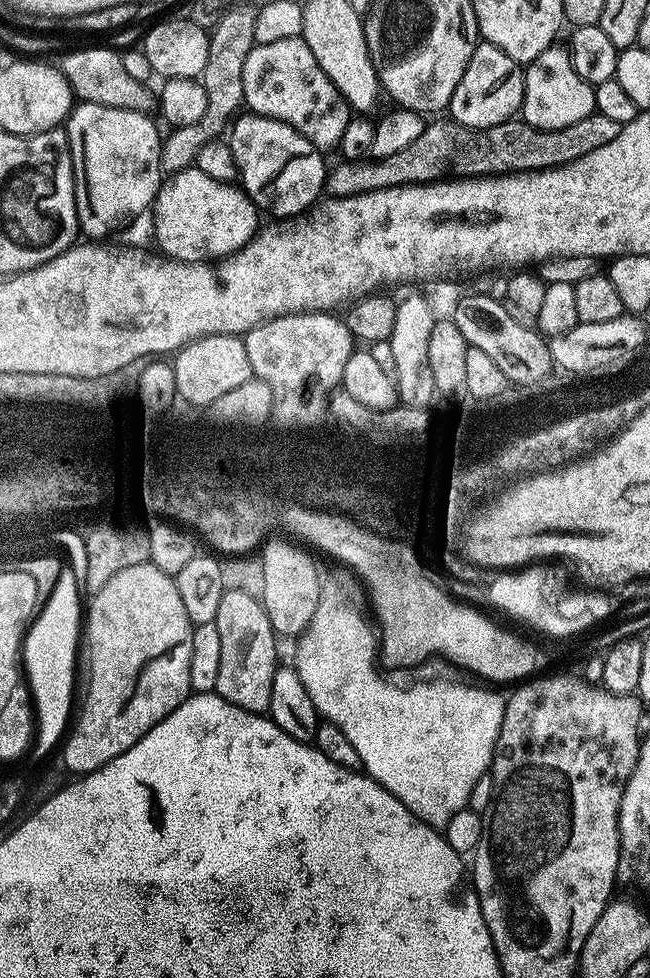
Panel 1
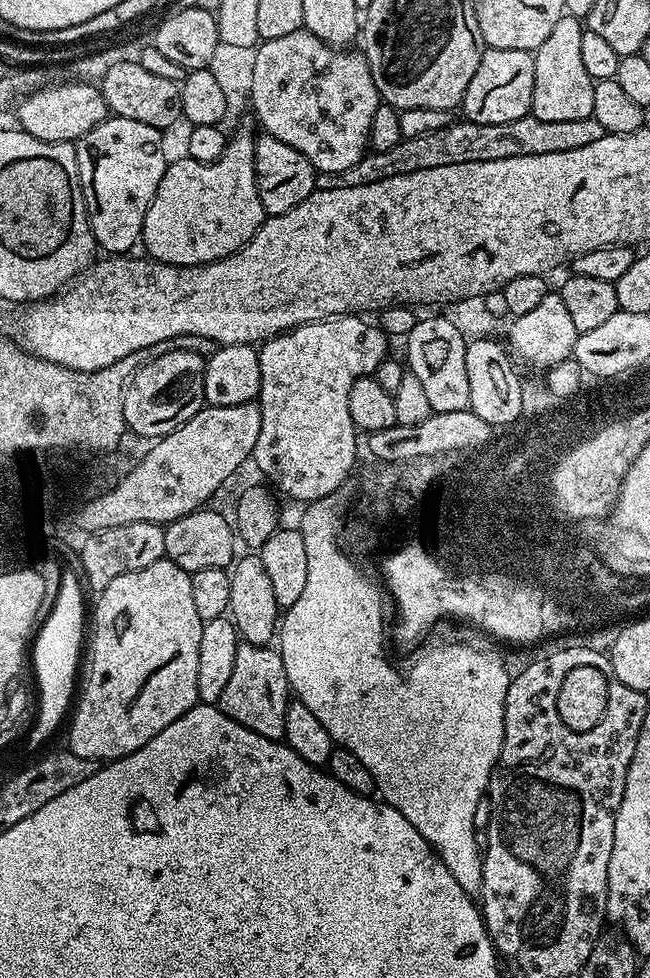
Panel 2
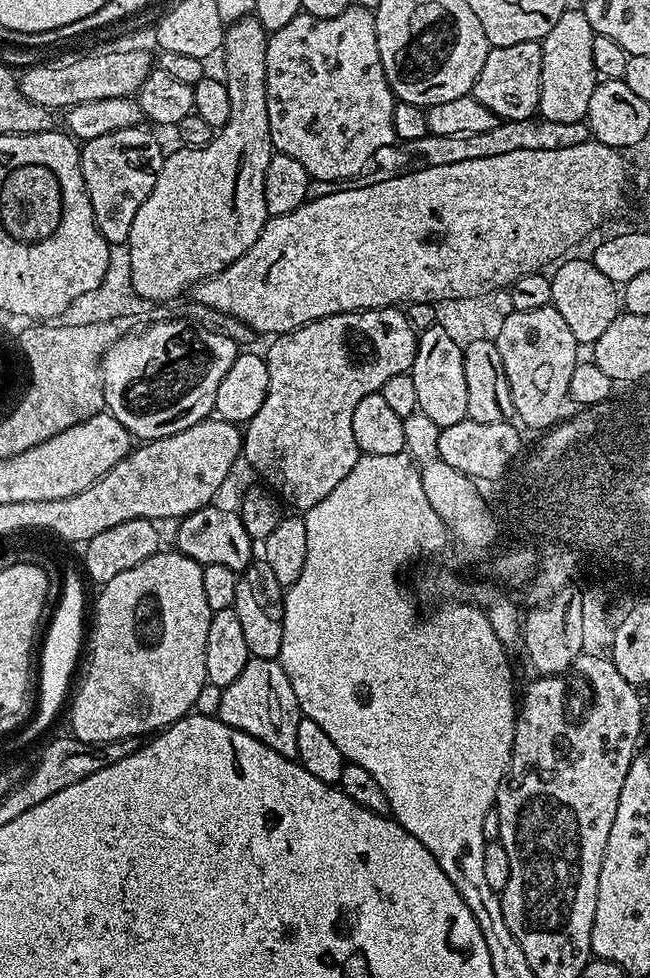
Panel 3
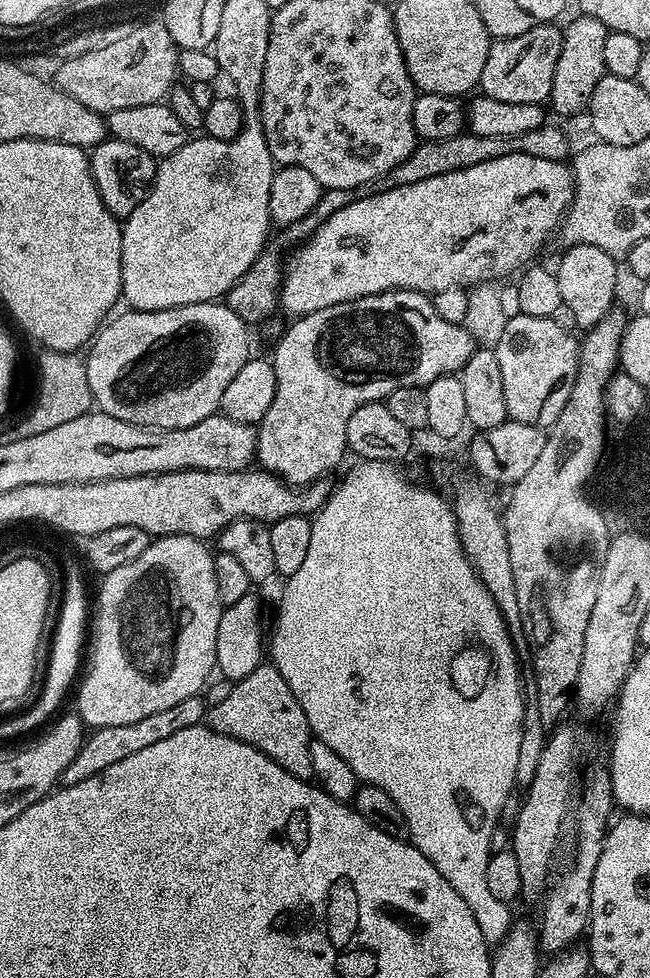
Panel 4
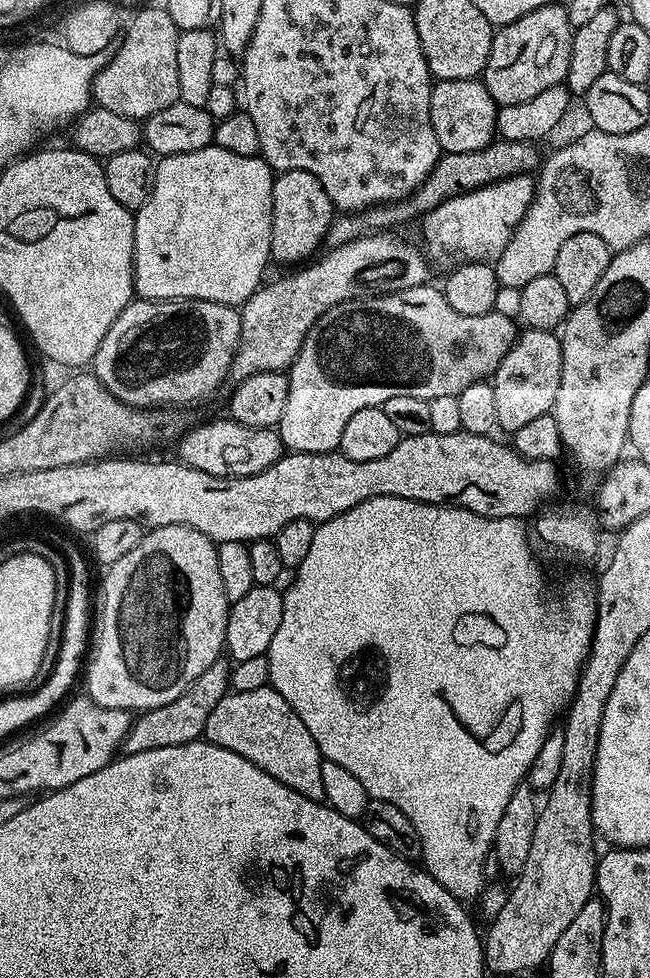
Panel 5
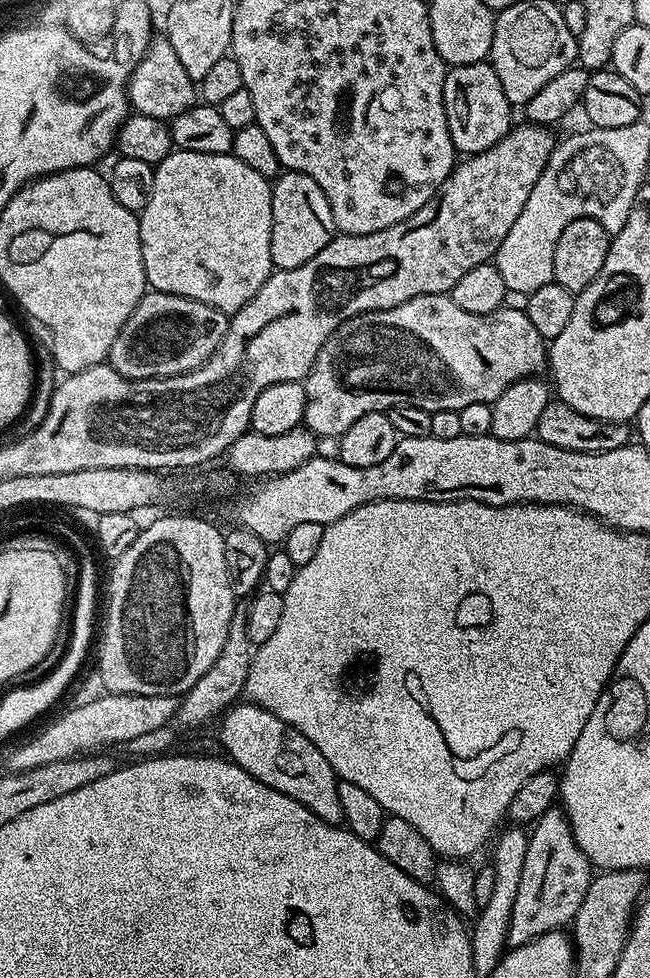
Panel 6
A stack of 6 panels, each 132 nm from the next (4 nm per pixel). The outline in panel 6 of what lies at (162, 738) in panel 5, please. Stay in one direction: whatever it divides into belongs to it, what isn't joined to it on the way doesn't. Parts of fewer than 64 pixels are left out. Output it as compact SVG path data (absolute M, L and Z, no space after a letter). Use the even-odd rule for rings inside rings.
M237 606L232 611L230 630L226 634L226 642L222 642L222 654L214 658L214 666L210 666L210 670L206 670L206 674L202 674L202 678L194 682L191 690L183 693L176 710L177 725L181 724L184 728L200 728L203 724L210 723L212 719L215 721L244 696L246 678L250 674L254 655L254 645L250 642L250 634L246 630L247 617L247 607Z

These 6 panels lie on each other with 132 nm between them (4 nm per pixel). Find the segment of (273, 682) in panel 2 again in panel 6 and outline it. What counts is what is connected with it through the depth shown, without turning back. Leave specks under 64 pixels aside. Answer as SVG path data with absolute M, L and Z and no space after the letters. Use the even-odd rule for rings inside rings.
M247 702L233 704L223 713L219 724L220 744L225 748L223 751L227 759L246 770L246 774L278 790L278 794L286 794L294 798L294 802L302 802L302 806L318 814L322 822L339 825L343 821L342 802L338 798L340 780L330 762L322 758L318 746L314 746L306 734L294 730L294 726L282 722L282 718L270 714L260 705Z

